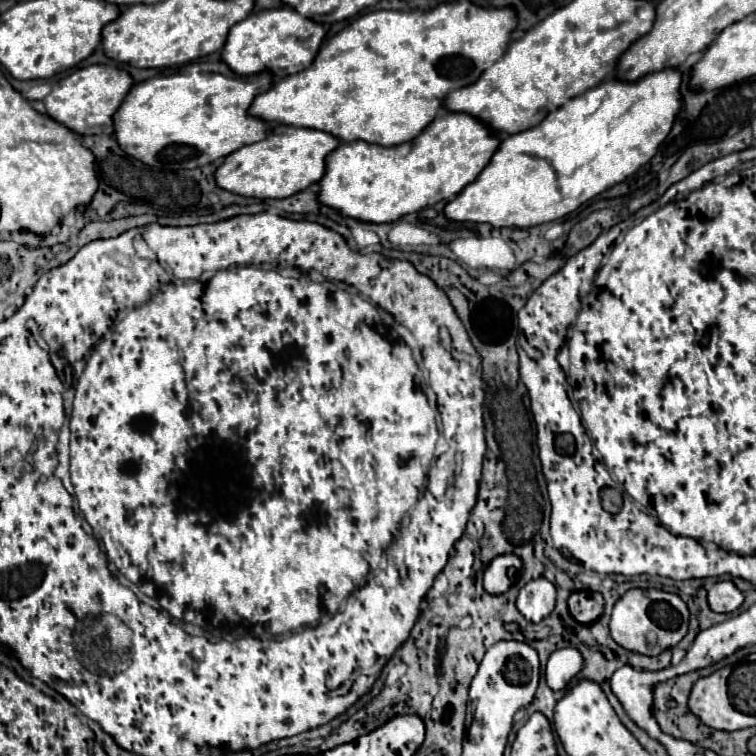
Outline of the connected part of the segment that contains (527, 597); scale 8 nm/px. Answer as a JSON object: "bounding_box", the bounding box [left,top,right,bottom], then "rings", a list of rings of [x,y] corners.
{"bounding_box":[516,578,556,622],"rings":[[[546,578],[528,582],[516,600],[516,608],[530,622],[540,622],[552,614],[556,604],[556,588]]]}

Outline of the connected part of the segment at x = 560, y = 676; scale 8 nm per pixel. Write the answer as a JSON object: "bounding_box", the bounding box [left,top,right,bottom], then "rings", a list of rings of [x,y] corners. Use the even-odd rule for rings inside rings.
{"bounding_box":[545,647,584,691],"rings":[[[572,647],[556,650],[546,664],[545,678],[547,685],[554,691],[564,689],[573,677],[584,668],[584,658]]]}

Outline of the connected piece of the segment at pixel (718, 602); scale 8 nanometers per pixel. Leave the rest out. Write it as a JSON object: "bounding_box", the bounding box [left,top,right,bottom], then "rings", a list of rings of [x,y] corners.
{"bounding_box":[708,582,744,612],"rings":[[[716,582],[708,590],[708,604],[714,612],[734,612],[744,602],[742,592],[732,582]]]}

